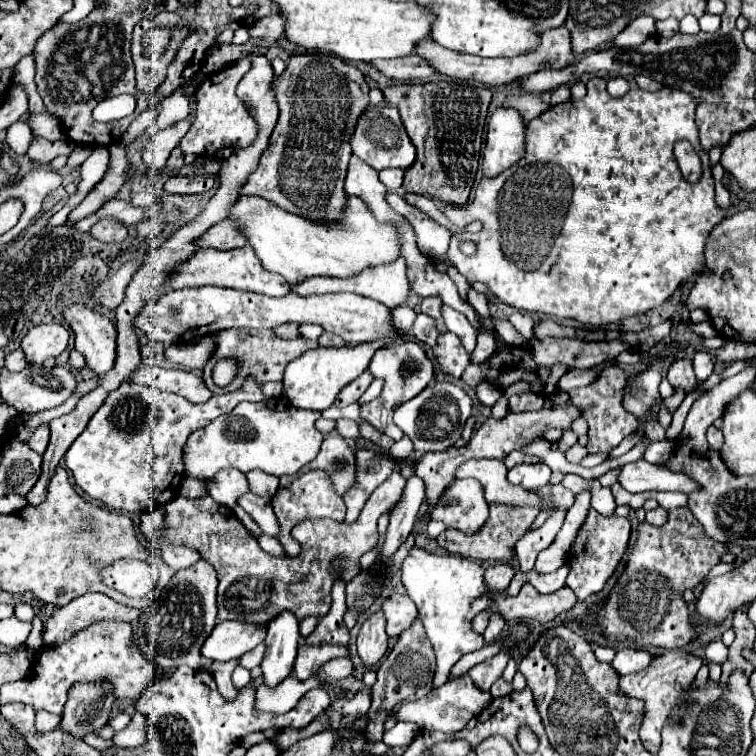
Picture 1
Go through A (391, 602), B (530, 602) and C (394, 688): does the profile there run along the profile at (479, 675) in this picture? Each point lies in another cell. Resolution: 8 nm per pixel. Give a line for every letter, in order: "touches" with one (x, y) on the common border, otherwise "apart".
A: apart
B: apart
C: apart

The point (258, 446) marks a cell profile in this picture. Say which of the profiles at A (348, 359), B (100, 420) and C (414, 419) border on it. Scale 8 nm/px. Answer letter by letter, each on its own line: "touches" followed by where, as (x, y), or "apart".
A: touches (302, 408)
B: touches (209, 424)
C: apart

